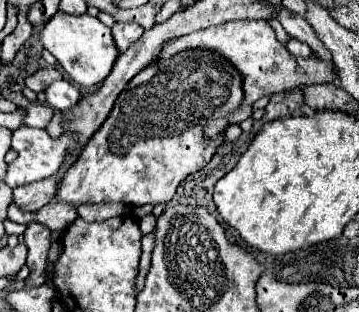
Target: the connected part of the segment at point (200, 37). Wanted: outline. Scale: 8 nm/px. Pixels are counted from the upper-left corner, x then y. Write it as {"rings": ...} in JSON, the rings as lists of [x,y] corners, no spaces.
{"rings":[[[238,20],[238,22],[226,22],[214,28],[204,28],[186,36],[178,36],[174,40],[166,40],[162,44],[162,50],[158,52],[156,60],[168,60],[184,50],[212,50],[218,52],[222,58],[226,58],[242,76],[242,90],[244,90],[244,100],[242,100],[242,110],[214,120],[208,124],[206,136],[216,136],[218,132],[222,132],[226,126],[234,124],[234,122],[242,122],[248,116],[252,116],[252,104],[262,98],[262,96],[272,96],[272,94],[280,94],[284,90],[290,90],[294,86],[302,86],[302,84],[318,84],[318,82],[334,82],[336,74],[332,70],[332,64],[326,64],[324,60],[318,60],[314,56],[310,58],[296,58],[290,56],[290,52],[280,46],[280,42],[276,40],[274,28],[270,26],[268,20]]]}

